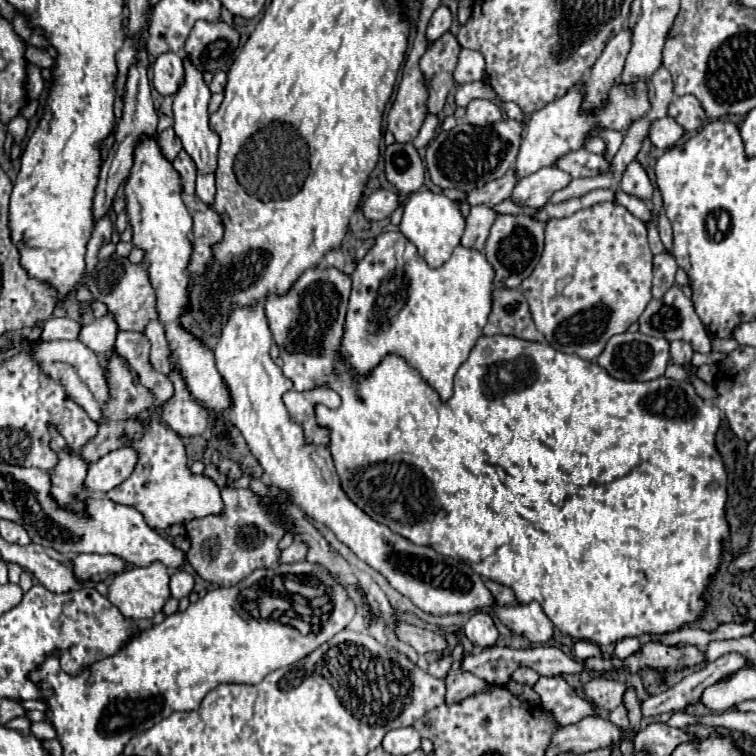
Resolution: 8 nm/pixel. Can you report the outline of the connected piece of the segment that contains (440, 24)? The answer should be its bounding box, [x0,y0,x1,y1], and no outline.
[426,5,452,43]

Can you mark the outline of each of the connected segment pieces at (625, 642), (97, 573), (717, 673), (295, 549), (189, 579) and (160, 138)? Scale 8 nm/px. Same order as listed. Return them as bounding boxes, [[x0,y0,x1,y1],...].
[[612,637,640,659],[74,553,128,581],[642,653,746,717],[280,539,308,563],[170,571,194,599],[156,127,182,161]]

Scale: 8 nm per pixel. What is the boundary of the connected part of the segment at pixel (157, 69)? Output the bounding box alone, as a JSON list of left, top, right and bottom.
[152,53,184,95]

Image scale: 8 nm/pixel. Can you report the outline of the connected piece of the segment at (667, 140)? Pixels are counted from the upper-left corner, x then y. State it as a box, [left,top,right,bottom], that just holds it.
[648,119,684,149]

